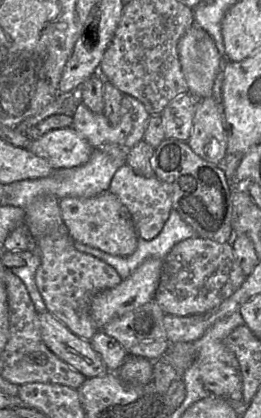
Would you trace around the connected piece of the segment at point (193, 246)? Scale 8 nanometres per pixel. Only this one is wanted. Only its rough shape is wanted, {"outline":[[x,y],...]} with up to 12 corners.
{"outline":[[197,236],[167,254],[154,300],[204,313],[245,279],[231,243]]}

